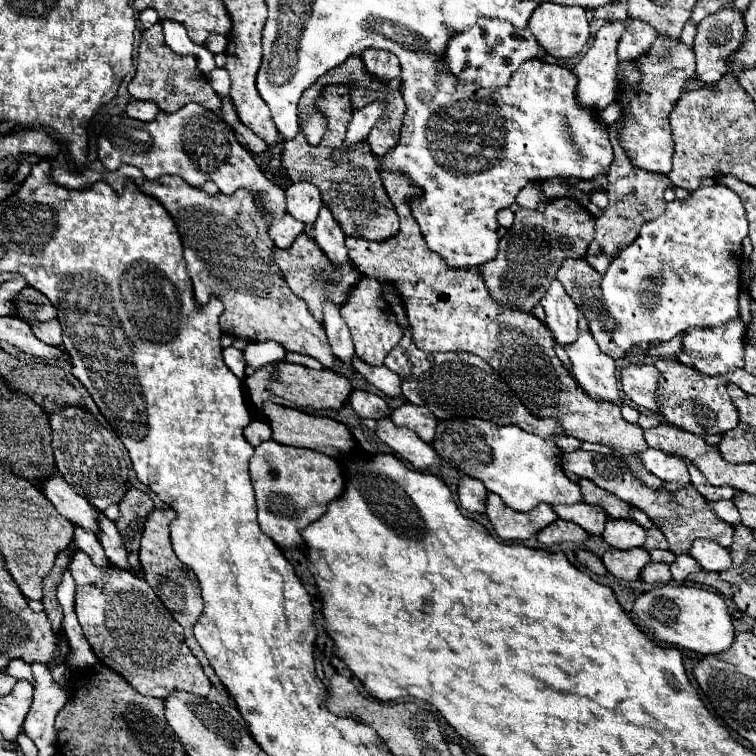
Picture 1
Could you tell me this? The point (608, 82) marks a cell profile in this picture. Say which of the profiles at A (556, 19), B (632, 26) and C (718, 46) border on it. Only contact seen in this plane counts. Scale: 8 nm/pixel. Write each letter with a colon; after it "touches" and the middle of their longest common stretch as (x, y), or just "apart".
A: touches (587, 46)
B: touches (619, 40)
C: apart

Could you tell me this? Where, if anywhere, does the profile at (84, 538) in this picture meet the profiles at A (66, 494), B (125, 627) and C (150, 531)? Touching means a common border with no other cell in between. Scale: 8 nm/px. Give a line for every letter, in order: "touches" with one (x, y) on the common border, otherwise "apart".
A: touches (86, 529)
B: touches (91, 559)
C: apart

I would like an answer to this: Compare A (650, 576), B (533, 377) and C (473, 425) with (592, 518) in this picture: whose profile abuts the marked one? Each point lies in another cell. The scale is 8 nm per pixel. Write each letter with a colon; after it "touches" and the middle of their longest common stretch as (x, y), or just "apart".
A: apart
B: apart
C: touches (567, 503)

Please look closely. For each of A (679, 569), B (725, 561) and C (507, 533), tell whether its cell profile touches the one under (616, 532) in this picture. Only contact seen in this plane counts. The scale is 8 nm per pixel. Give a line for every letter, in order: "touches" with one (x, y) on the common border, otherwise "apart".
A: apart
B: apart
C: apart

